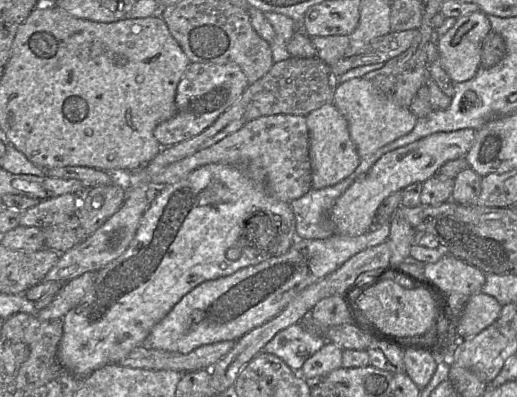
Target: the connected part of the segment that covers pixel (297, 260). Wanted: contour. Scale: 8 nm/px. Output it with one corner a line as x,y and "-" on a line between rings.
374,219
374,227
359,236
345,236
345,235
339,235
339,234
332,234
331,236
324,238
324,239
303,239
303,238
296,238
295,234
295,241
292,243
289,250
284,253
283,255
270,258
268,260
265,260
257,265
248,266
245,268
242,268
235,273
221,277
214,280
205,281
199,286
192,289
190,292
188,292
186,295
184,295
180,301
170,310
170,312
160,321
158,322
150,331
144,342
142,343
142,346
150,349
156,349
156,350
164,350
164,351
171,351
171,352
179,352
182,354
188,354
192,352
193,350
197,349
198,347
201,347
203,345
213,344
220,341
232,341
232,340
238,340
241,337
243,337
245,334
247,334
252,329
261,326
268,320
272,319
276,315
278,315
288,304
289,302
294,299
301,291
303,291
308,286
316,283
320,279
324,278
326,275
334,272
337,270
341,265
343,265
348,259
350,259
355,254
373,246
377,246
385,241
388,240
390,234
390,225
389,222
383,223
383,224
376,224
376,220

